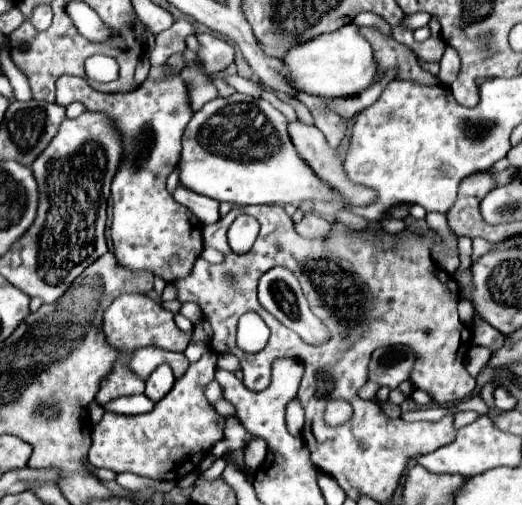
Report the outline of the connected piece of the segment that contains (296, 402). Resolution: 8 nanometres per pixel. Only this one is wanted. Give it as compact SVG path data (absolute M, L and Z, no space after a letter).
M292 399L286 407L286 423L288 423L288 431L292 435L300 435L302 427L304 427L304 409L300 405L300 399Z

